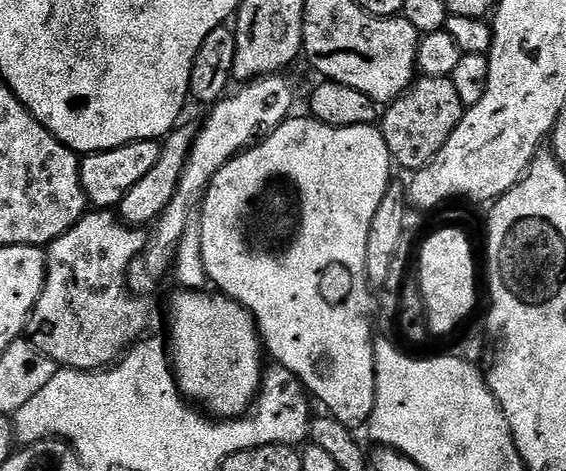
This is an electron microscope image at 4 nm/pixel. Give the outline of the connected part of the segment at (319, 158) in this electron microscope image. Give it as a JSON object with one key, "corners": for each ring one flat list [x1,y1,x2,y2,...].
{"corners":[[291,116,287,118,277,128,265,135,261,141,243,150,231,162,226,162,224,168,220,168,216,172,216,176,206,188,204,199,200,205,204,268,207,279,211,283,215,282,218,285,215,287,221,293,236,300,253,316,269,357,271,354,277,365,288,368,294,373,302,381,307,391,317,401,319,398,330,409,327,410,329,417,340,420,340,424,351,428,365,427,370,421,372,408,376,404,376,364,374,363,374,344,376,341,374,294,376,294,376,290,368,280,368,268,366,267,368,228,372,228,372,216,376,216,376,208,380,208,380,200,384,200,384,192,388,192,390,187,392,159,388,152,388,144,377,125,329,126,323,122,317,122,312,116,305,117]]}

